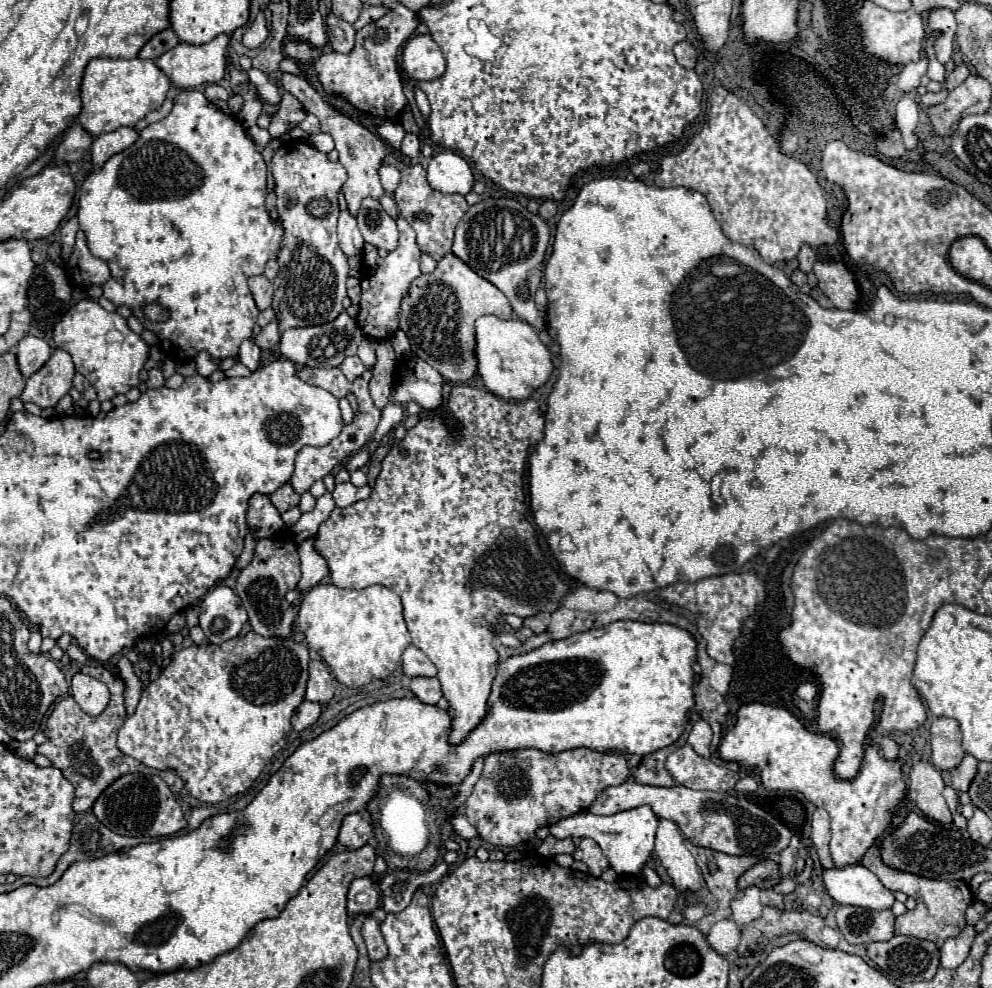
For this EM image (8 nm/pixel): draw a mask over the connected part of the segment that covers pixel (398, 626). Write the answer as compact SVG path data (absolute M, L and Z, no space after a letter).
M319 583L303 595L297 619L307 647L321 655L339 683L349 687L363 687L373 679L391 675L401 661L401 653L411 645L401 599L383 585L347 591L331 583Z

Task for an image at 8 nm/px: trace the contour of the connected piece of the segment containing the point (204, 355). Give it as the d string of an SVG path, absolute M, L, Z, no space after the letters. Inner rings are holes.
M206 351L199 353L195 361L197 365L197 373L202 377L207 378L218 369L218 366L213 363L210 355Z

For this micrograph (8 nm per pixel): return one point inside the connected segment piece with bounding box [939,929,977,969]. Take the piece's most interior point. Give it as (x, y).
(953, 952)

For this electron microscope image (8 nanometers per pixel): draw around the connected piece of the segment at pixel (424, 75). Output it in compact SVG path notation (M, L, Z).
M429 33L411 37L403 47L403 71L417 79L439 79L445 73L445 59Z

